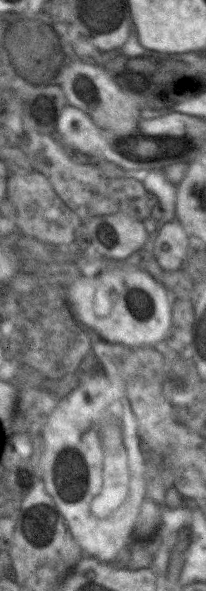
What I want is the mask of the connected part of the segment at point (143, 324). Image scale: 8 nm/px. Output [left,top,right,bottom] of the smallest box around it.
[64,270,172,347]

